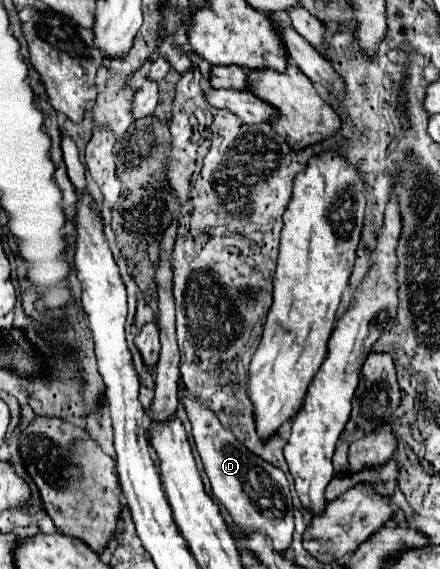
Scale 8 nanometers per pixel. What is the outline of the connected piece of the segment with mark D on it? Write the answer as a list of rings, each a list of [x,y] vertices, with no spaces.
[[[187,390],[179,392],[179,396],[183,398],[187,416],[193,424],[191,432],[197,444],[197,452],[203,460],[217,502],[227,508],[229,516],[237,528],[241,528],[241,532],[251,534],[261,530],[271,538],[275,552],[285,552],[293,542],[293,498],[283,470],[249,452],[227,428],[221,426],[217,416],[203,408]]]

